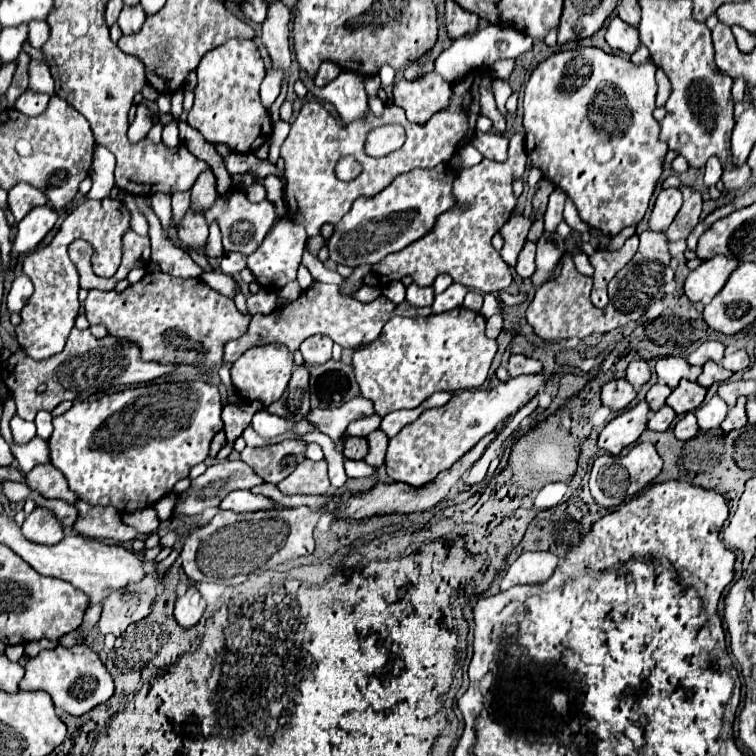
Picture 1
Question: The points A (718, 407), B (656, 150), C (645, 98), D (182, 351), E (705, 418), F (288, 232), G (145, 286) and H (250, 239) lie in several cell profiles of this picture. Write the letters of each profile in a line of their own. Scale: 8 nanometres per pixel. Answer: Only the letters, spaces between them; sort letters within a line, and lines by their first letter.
A E
B C
D G
F
H

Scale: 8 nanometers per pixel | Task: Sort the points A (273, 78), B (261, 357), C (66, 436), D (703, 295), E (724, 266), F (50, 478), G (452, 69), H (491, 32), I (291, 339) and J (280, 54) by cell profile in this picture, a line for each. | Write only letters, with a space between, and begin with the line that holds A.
A
B
C
D E
F
G H
I
J

